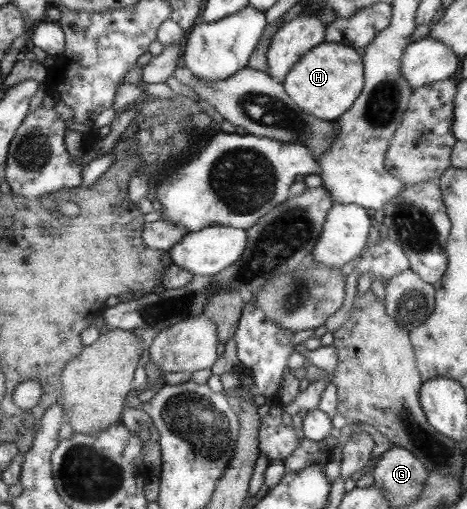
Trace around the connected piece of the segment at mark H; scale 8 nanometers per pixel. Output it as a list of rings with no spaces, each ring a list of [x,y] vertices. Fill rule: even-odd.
[[[324,41],[294,64],[283,84],[286,93],[306,114],[332,122],[348,112],[364,91],[364,58],[358,55],[353,46]]]

